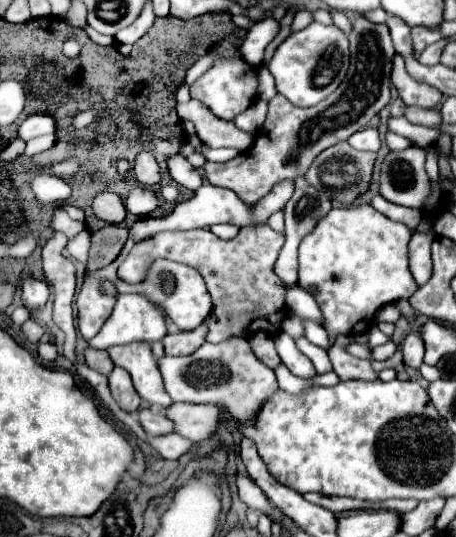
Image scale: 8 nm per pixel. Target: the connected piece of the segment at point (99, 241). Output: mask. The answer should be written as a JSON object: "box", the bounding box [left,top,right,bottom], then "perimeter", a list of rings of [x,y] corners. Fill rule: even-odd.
{"box":[87,225,127,271],"perimeter":[[[105,225],[97,233],[93,233],[87,271],[109,265],[121,253],[125,241],[127,241],[127,229],[119,225]]]}

